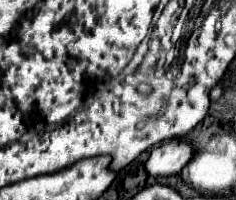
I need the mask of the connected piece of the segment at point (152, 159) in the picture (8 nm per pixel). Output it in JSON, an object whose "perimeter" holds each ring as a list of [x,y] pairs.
{"perimeter":[[[171,140],[167,144],[153,148],[153,152],[145,164],[145,170],[151,176],[179,174],[183,170],[183,166],[193,158],[193,154],[195,154],[195,148],[191,142]]]}

